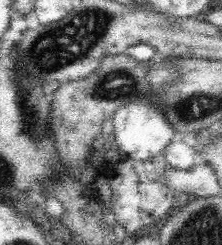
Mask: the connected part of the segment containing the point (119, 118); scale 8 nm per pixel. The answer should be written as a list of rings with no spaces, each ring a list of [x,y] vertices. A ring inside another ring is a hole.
[[[147,94],[137,102],[125,104],[119,110],[115,110],[113,124],[113,146],[120,150],[120,153],[126,160],[133,162],[147,162],[158,155],[172,140],[175,131],[166,123],[163,115],[158,111],[158,104],[154,98]]]

